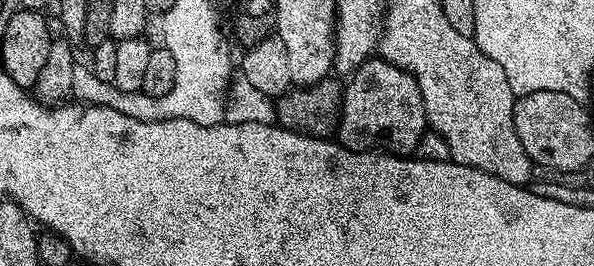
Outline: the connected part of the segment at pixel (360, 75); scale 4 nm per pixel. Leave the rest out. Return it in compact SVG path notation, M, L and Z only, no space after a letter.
M372 56L359 65L359 69L346 79L343 87L343 107L340 108L337 141L353 152L386 152L400 156L411 156L418 151L419 142L428 133L425 104L421 100L421 88L409 72L397 68L381 56Z

